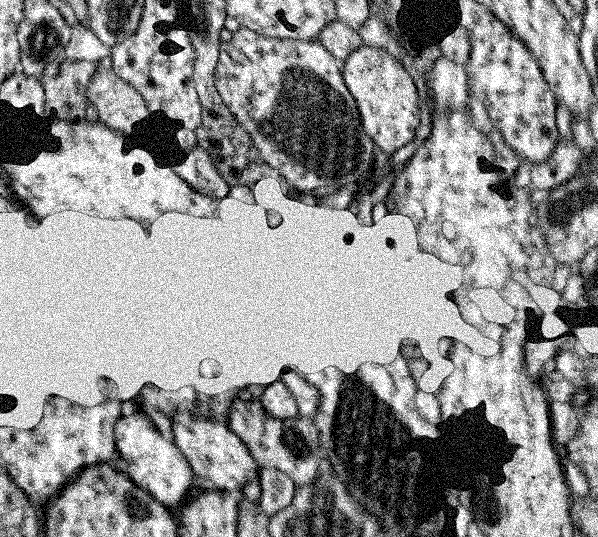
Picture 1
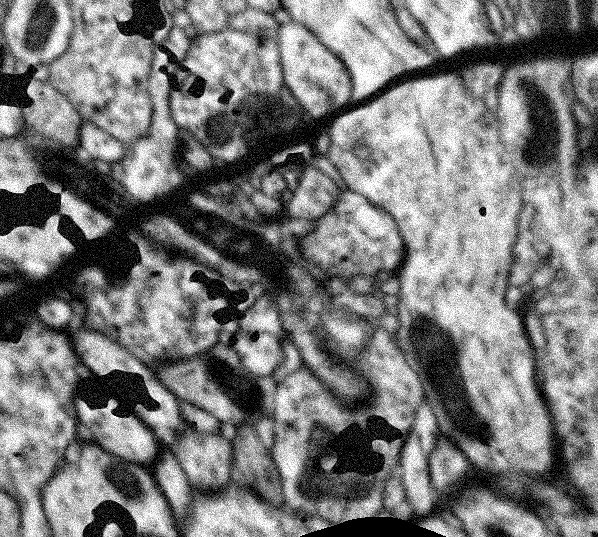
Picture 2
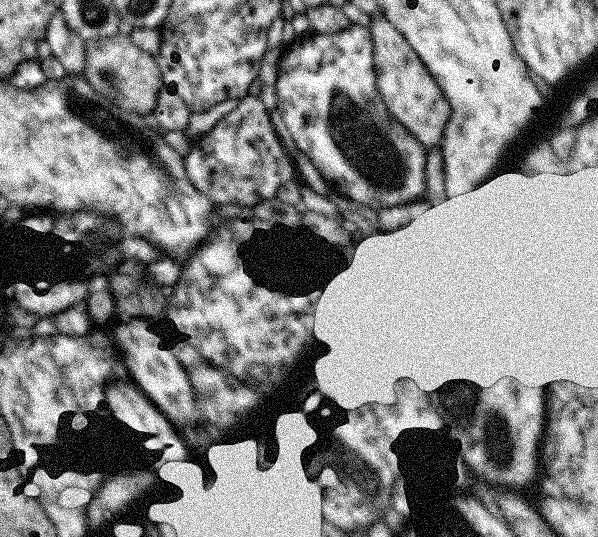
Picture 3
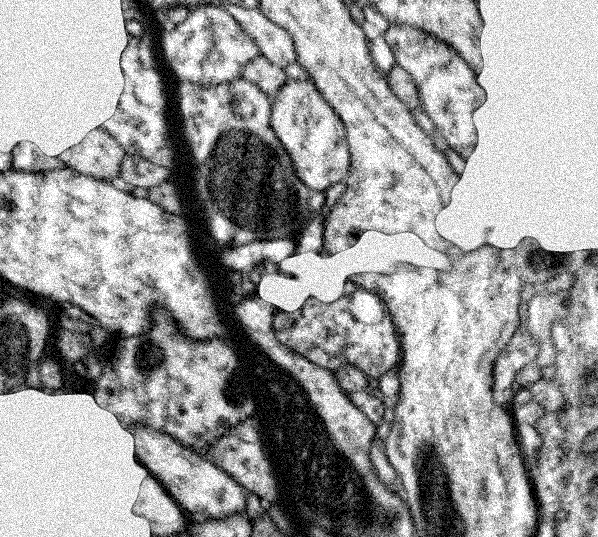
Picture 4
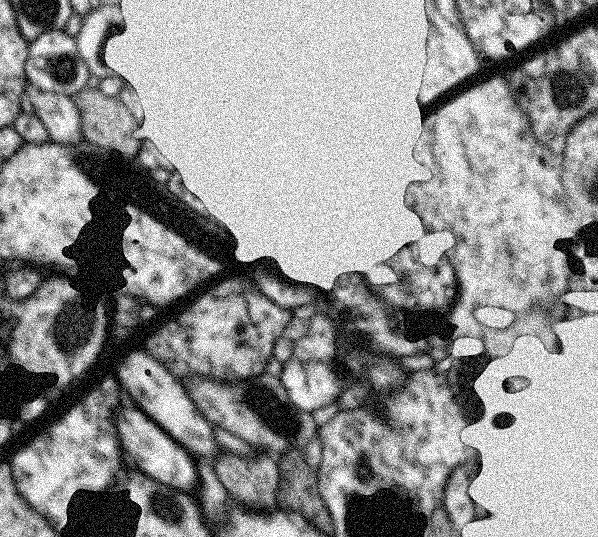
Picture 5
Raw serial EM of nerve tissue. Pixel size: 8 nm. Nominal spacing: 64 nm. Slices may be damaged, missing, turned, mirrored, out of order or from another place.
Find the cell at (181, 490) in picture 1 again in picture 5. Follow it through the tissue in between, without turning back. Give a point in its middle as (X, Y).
(155, 452)

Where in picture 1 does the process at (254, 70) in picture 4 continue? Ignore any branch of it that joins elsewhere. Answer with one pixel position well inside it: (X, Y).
(338, 39)

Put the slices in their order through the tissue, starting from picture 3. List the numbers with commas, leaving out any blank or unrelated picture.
3, 5, 2, 4, 1

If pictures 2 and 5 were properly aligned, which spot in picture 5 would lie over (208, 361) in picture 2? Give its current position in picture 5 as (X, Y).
(256, 391)

